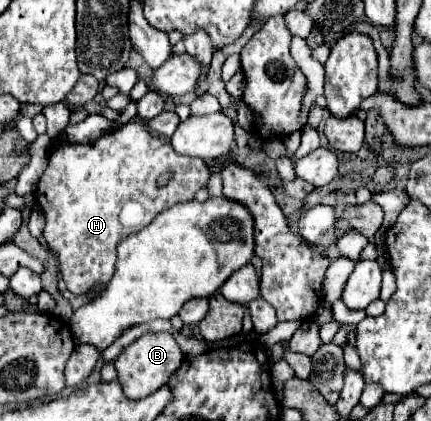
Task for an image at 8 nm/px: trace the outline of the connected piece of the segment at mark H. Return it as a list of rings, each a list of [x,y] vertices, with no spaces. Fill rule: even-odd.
[[[127,122],[117,130],[109,130],[101,138],[89,144],[59,142],[49,154],[47,170],[43,172],[37,184],[37,204],[45,214],[43,236],[49,244],[49,250],[55,252],[59,260],[61,278],[73,294],[85,294],[95,284],[107,284],[113,278],[117,262],[117,244],[143,230],[153,218],[175,204],[189,202],[195,198],[199,188],[205,188],[209,180],[209,168],[205,160],[181,156],[169,144],[151,136],[149,130],[139,122]],[[169,174],[169,182],[159,186],[159,176]]]

